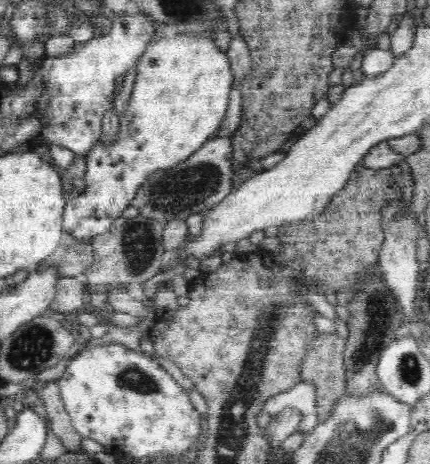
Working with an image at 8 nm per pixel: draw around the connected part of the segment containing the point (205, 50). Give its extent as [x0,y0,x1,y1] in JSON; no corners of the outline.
[62,35,233,243]

